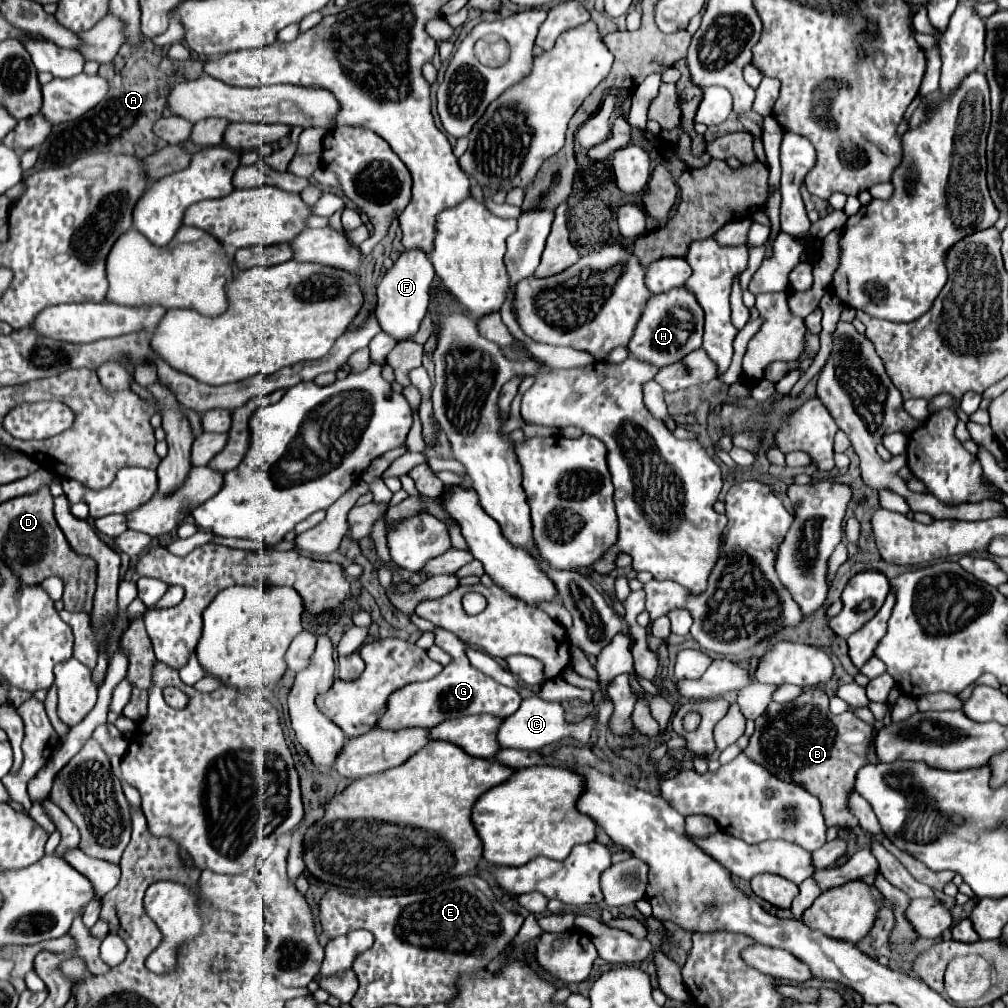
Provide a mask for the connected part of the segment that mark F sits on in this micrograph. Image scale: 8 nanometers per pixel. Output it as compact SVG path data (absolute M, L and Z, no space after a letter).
M410 249L404 251L394 265L384 273L384 277L378 283L378 305L376 305L376 317L380 321L382 331L392 335L396 341L406 341L410 335L414 335L428 311L430 305L430 283L434 279L434 267L422 249Z

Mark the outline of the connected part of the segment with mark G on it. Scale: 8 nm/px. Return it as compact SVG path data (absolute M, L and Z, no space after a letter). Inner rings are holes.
M410 615L412 623L416 623L420 629L434 633L434 643L442 649L450 649L452 661L430 681L422 683L410 683L404 689L398 689L388 699L388 709L378 721L378 729L406 729L406 727L434 727L446 719L456 719L464 715L476 715L476 713L490 713L494 717L508 717L520 707L520 693L496 683L492 677L486 677L482 671L474 669L464 653L466 645L458 641L452 633L446 629L438 629L430 621L422 621L418 615Z

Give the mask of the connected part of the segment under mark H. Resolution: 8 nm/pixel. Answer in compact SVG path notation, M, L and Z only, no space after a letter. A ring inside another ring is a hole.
M676 287L672 291L652 295L646 301L642 317L628 343L628 351L632 357L642 359L658 369L666 365L674 365L688 353L702 347L702 325L704 325L704 313L696 297L684 287Z

